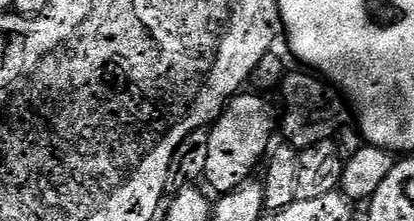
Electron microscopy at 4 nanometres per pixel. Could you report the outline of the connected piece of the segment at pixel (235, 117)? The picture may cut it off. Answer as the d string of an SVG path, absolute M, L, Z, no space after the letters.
M239 93L227 102L223 112L209 128L208 165L204 176L218 190L225 193L251 178L254 166L263 162L272 146L270 139L270 111L258 95Z

